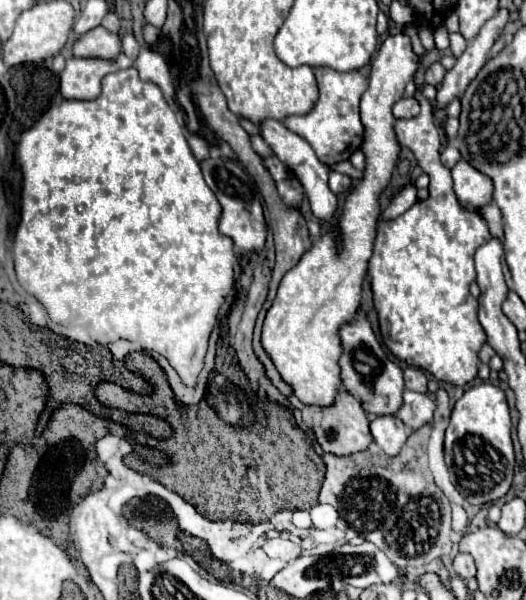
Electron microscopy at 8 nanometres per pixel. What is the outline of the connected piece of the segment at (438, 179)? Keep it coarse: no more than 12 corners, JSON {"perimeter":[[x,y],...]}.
{"perimeter":[[431,103],[395,135],[431,177],[383,211],[369,259],[384,344],[467,385],[487,221],[457,203]]}

